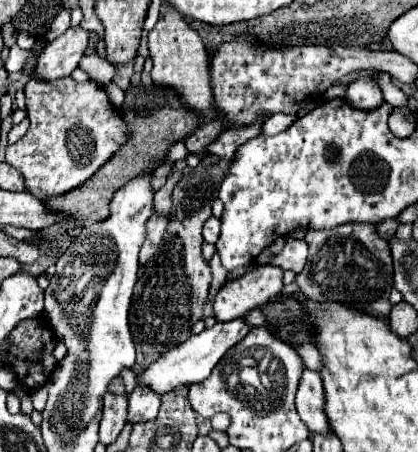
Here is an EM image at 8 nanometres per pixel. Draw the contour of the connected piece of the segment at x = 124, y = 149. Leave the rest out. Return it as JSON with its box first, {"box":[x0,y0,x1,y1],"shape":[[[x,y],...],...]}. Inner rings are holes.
{"box":[45,85,199,227],"shape":[[[155,85],[131,87],[125,93],[125,101],[119,113],[125,125],[129,127],[127,141],[119,147],[119,151],[111,157],[111,161],[107,161],[107,165],[103,165],[103,169],[99,169],[95,177],[79,185],[79,189],[73,189],[71,193],[63,197],[49,197],[45,201],[47,209],[55,209],[57,213],[67,211],[67,215],[79,217],[79,221],[83,221],[85,227],[91,227],[93,223],[103,221],[109,215],[109,201],[113,193],[119,187],[123,187],[129,179],[139,175],[147,165],[159,165],[167,153],[167,147],[173,141],[185,139],[199,125],[199,119],[181,105],[175,91],[165,89],[165,87],[155,87]]]}

